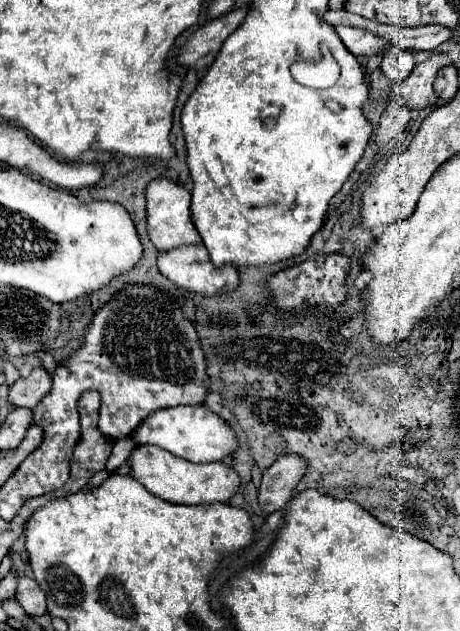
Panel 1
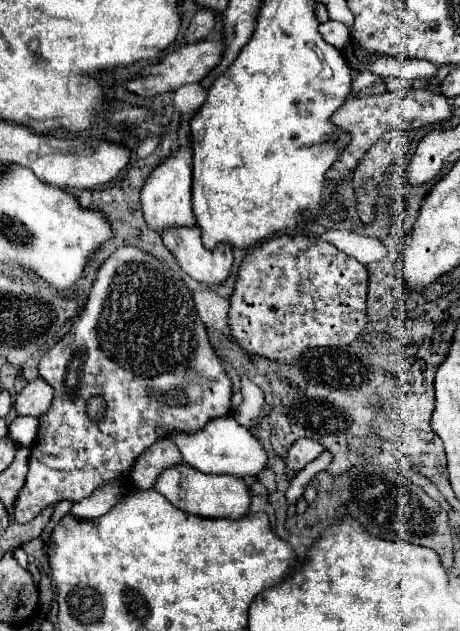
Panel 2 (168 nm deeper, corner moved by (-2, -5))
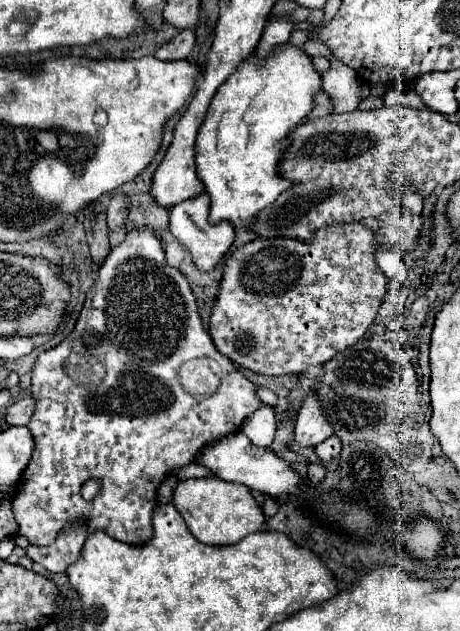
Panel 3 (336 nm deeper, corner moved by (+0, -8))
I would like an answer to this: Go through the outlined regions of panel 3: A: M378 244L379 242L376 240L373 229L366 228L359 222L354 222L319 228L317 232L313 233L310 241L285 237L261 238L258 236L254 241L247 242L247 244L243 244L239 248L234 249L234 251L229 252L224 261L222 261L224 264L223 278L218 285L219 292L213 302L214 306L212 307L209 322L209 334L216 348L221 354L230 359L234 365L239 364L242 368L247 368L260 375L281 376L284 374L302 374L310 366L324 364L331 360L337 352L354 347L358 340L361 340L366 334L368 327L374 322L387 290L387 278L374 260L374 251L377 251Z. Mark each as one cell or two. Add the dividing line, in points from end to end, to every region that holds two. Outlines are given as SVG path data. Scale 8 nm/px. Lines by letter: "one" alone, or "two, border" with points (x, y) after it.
A: one

